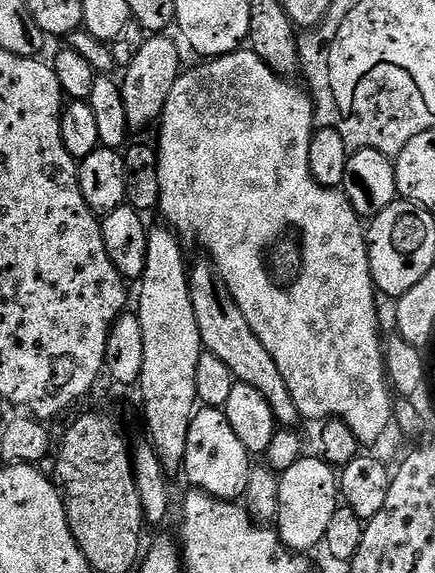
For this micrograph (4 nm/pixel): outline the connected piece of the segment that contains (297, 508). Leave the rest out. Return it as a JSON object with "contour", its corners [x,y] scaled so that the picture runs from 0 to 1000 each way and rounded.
{"contour":[[[692,794],[641,831],[637,927],[651,948],[671,960],[740,951],[756,925],[756,911],[784,880],[784,845],[772,818],[747,801],[726,796]]]}

